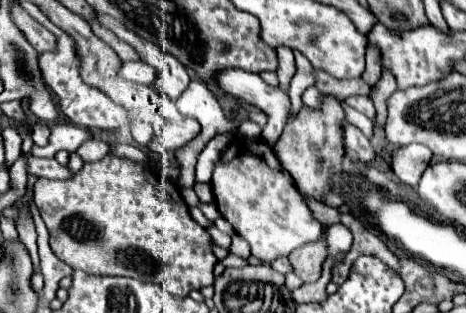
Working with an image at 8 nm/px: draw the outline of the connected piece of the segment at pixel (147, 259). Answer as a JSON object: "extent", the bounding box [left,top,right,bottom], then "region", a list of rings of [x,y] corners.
{"extent":[34,156,218,296],"region":[[[104,156],[98,162],[88,162],[84,164],[84,168],[80,172],[76,172],[76,176],[68,178],[68,180],[48,180],[48,178],[38,178],[34,184],[34,202],[40,210],[40,216],[50,232],[50,248],[52,252],[66,262],[68,266],[72,266],[74,270],[84,270],[86,274],[94,274],[94,276],[130,276],[130,278],[138,278],[144,282],[158,282],[162,284],[170,294],[178,294],[178,296],[186,296],[190,290],[200,290],[202,286],[208,286],[214,282],[214,266],[218,262],[218,258],[212,252],[212,238],[210,234],[192,220],[188,206],[180,194],[180,188],[170,180],[164,180],[160,174],[152,174],[152,170],[146,164],[136,164],[132,160],[126,158],[118,158],[118,156]]]}

